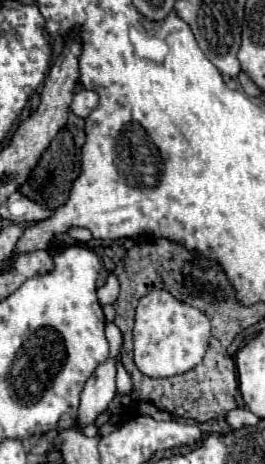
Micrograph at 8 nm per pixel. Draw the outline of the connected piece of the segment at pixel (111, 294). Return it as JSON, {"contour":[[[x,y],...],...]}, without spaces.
{"contour":[[[109,275],[105,287],[101,287],[97,291],[97,299],[101,305],[111,305],[117,299],[117,295],[119,295],[119,283],[117,283],[115,275]]]}

